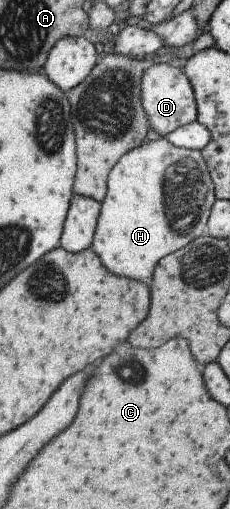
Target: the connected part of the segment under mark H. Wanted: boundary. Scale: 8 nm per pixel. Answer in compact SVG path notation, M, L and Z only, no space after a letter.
M165 136L142 142L138 147L124 153L108 172L106 191L99 202L92 250L98 253L98 259L108 273L148 281L158 259L184 248L195 237L207 235L206 222L214 201L213 183L201 152L174 147L166 141Z

